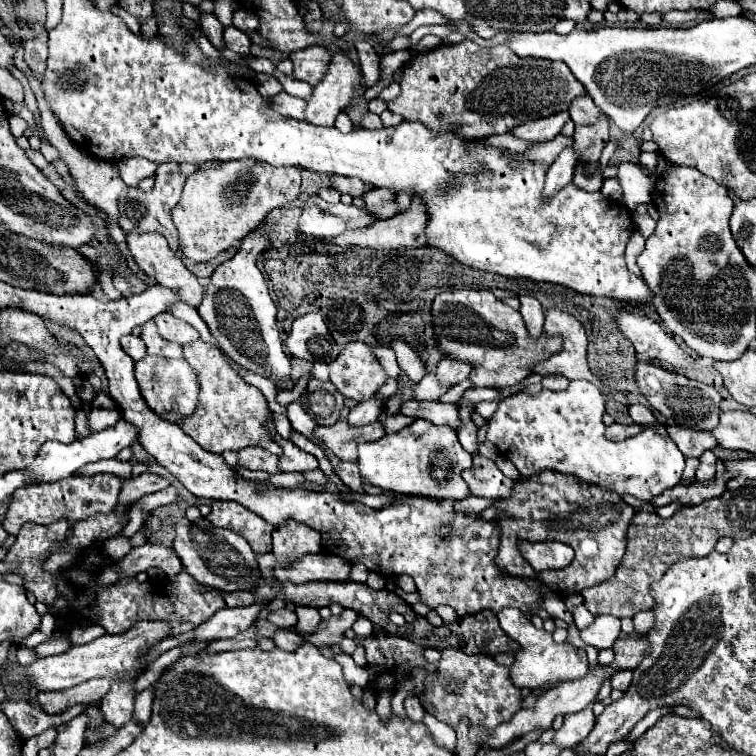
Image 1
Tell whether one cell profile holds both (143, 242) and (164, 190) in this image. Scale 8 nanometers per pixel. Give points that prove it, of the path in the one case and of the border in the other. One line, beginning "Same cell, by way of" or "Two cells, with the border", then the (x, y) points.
Two cells, with the border (126, 233), (160, 233), (161, 235), (165, 236), (165, 239), (167, 239), (168, 246), (169, 249), (171, 249), (172, 254), (180, 254)

